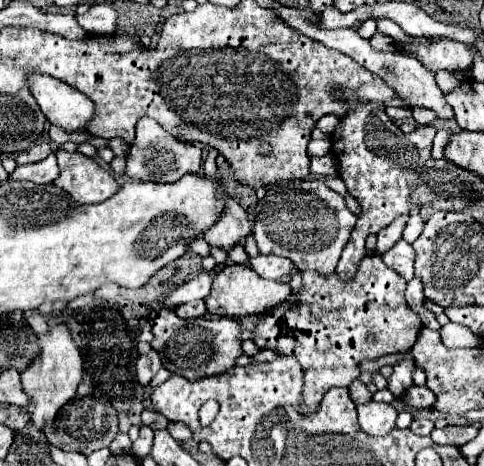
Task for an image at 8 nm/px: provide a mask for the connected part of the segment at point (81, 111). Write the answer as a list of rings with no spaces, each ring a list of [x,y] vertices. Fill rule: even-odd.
[[[31,72],[27,76],[27,82],[31,94],[41,106],[41,112],[51,124],[61,126],[67,132],[75,132],[79,128],[85,128],[93,118],[93,102],[69,84],[39,72]]]

